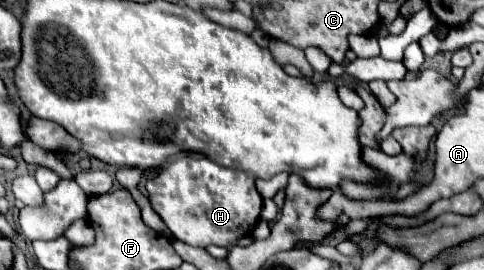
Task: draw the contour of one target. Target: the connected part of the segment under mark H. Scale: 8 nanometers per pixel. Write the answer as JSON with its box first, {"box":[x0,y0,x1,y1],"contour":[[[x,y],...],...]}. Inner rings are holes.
{"box":[147,153,263,249],"contour":[[[187,153],[173,157],[147,181],[147,195],[151,207],[165,221],[173,237],[193,247],[219,245],[231,249],[241,237],[253,233],[263,207],[253,177],[239,169],[227,169],[211,159],[197,159]]]}

